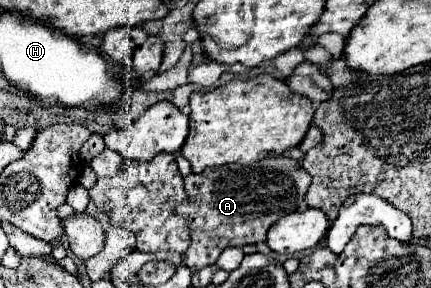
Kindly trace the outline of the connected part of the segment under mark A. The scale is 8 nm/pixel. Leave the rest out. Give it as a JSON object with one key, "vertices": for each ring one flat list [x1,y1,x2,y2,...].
{"vertices":[[285,156,249,164,249,172,241,164,227,164,185,176,187,200,175,208,179,216,187,218,191,230,191,246,183,254,183,264,191,272,199,272,205,266,215,264,227,246,265,242,271,224,281,216,295,212,305,200,309,184,311,176,295,160]]}

